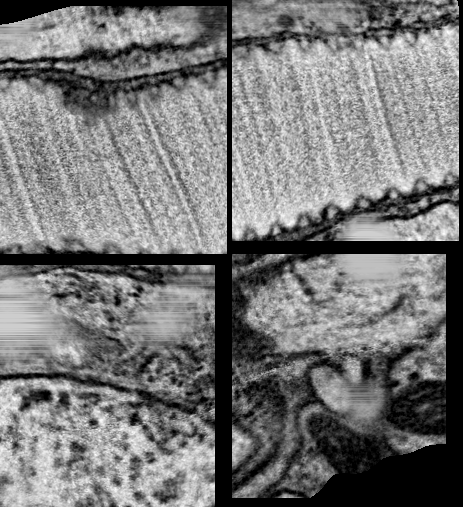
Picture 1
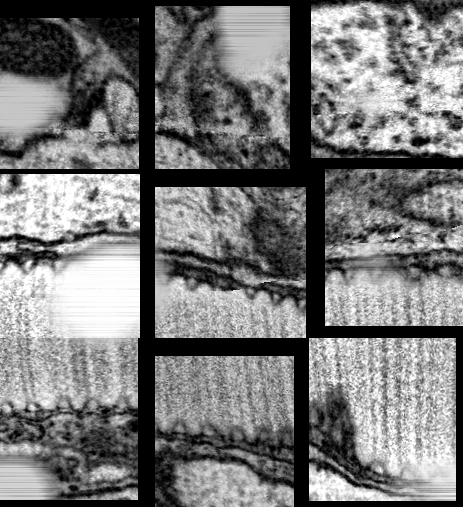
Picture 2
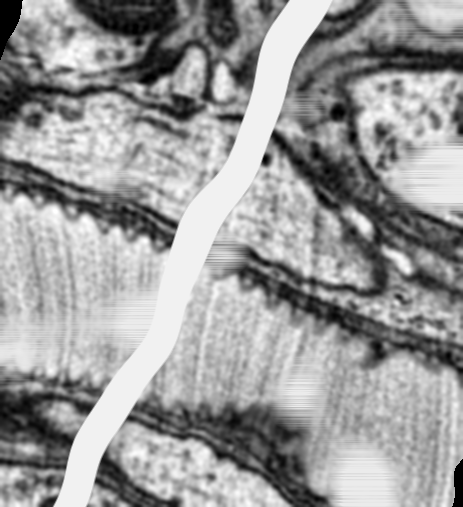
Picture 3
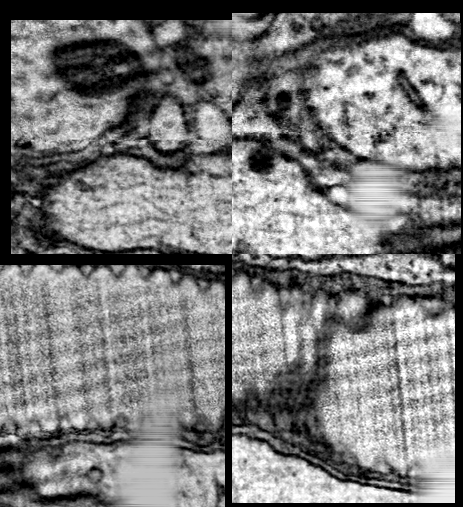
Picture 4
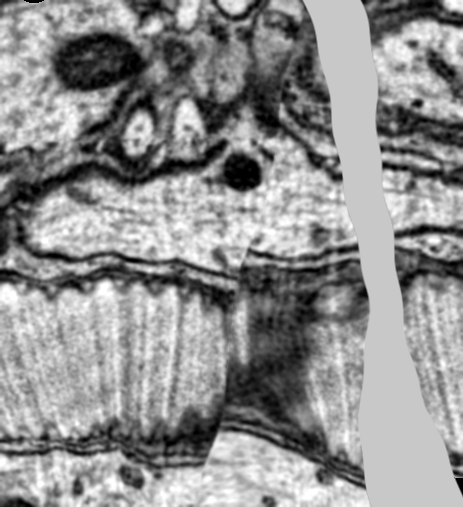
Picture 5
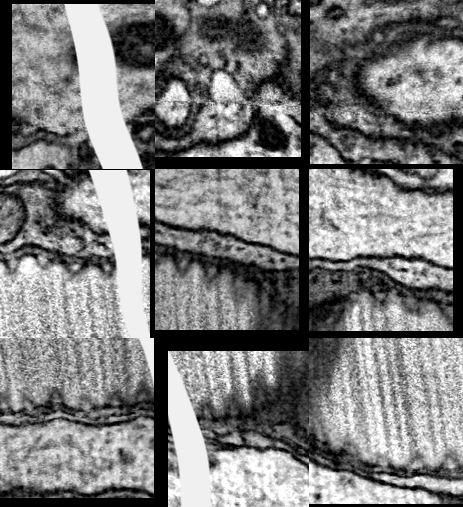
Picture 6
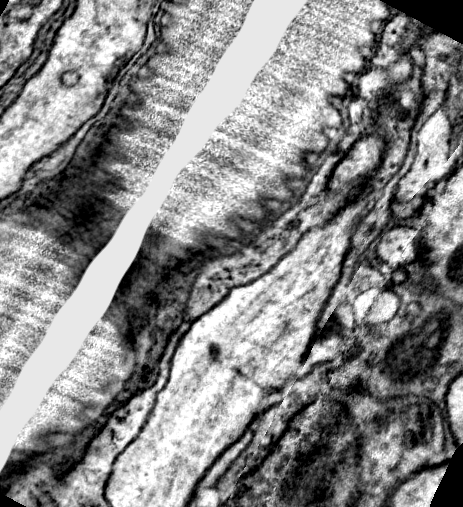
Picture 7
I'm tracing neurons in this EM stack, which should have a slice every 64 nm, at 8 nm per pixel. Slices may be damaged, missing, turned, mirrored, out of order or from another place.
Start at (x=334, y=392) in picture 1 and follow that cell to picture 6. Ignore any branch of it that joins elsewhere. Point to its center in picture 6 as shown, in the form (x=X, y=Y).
(x=174, y=108)

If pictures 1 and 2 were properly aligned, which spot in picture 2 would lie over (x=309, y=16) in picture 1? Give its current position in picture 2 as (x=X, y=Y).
(x=110, y=429)

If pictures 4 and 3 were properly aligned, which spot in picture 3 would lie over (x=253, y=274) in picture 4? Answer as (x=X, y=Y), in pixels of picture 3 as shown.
(x=272, y=294)

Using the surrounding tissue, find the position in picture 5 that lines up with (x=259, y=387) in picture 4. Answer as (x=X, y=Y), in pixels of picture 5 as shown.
(x=238, y=379)

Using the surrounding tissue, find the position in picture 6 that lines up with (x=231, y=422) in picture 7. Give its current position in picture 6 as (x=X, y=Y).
(x=368, y=181)

